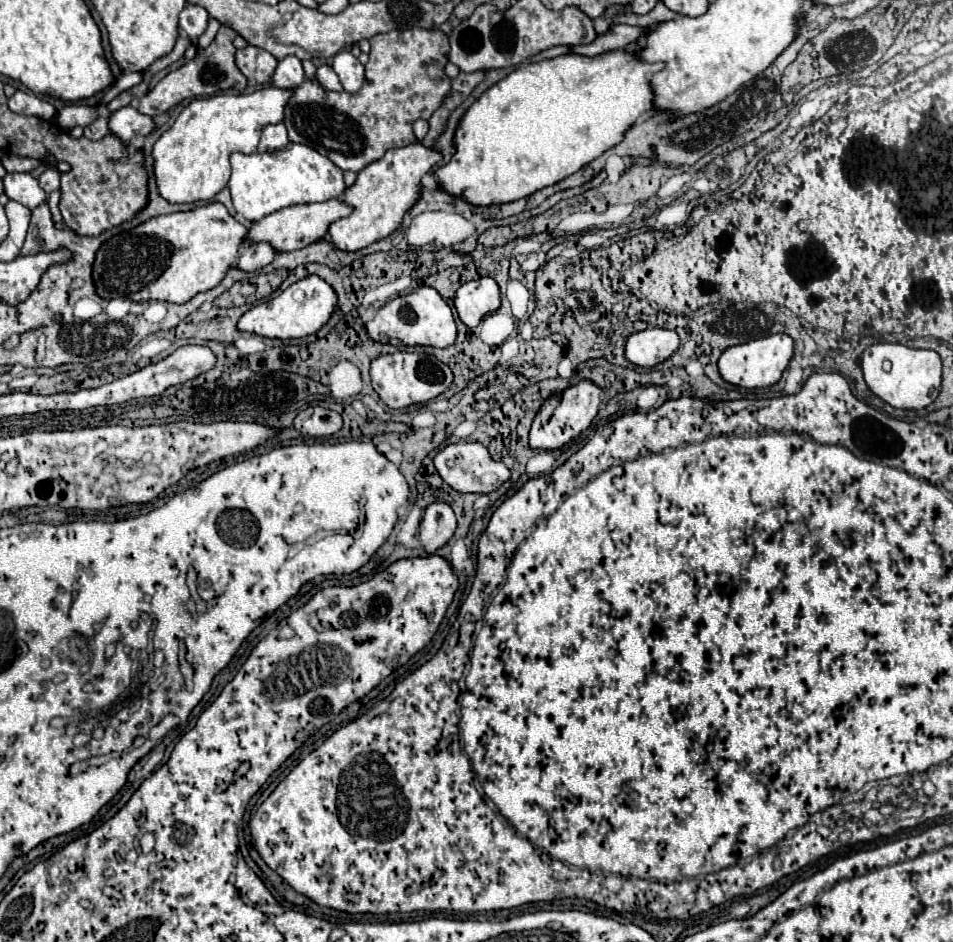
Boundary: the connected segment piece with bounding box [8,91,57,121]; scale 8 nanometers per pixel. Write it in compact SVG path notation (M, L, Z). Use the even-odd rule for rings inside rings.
M15 91L15 95L9 98L8 105L10 105L11 111L15 111L19 115L35 115L45 121L49 121L57 113L51 103L35 97L35 95L23 93L23 91Z

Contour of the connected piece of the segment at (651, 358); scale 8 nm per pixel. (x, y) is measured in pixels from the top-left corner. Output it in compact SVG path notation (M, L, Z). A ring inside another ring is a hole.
M645 329L633 333L625 345L625 357L637 367L655 367L679 349L679 337L669 329Z

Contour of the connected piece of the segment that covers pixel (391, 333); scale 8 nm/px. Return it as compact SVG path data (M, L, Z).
M421 285L419 289L411 291L409 295L395 297L393 301L385 303L375 319L365 323L367 333L373 341L383 341L391 345L431 345L431 347L449 347L455 343L457 325L451 313L451 307L445 299L429 285Z

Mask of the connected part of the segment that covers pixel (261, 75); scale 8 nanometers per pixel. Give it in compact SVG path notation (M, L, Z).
M247 45L237 51L237 67L247 79L255 79L261 85L267 85L277 69L277 59L259 47Z

